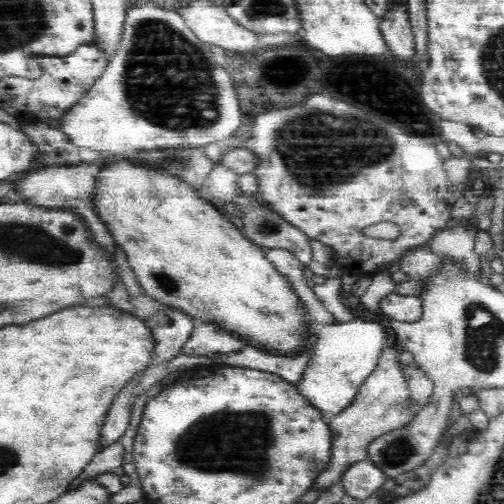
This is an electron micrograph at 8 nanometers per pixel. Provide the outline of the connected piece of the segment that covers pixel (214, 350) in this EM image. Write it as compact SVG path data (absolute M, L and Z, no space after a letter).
M198 321L194 332L180 346L178 355L182 357L199 357L208 355L232 356L250 346L251 340L243 334L237 334L222 328L215 322Z

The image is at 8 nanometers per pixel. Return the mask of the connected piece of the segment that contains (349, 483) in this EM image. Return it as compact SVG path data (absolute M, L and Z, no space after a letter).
M364 460L351 464L340 476L339 483L346 496L360 502L376 494L385 479L380 469Z

